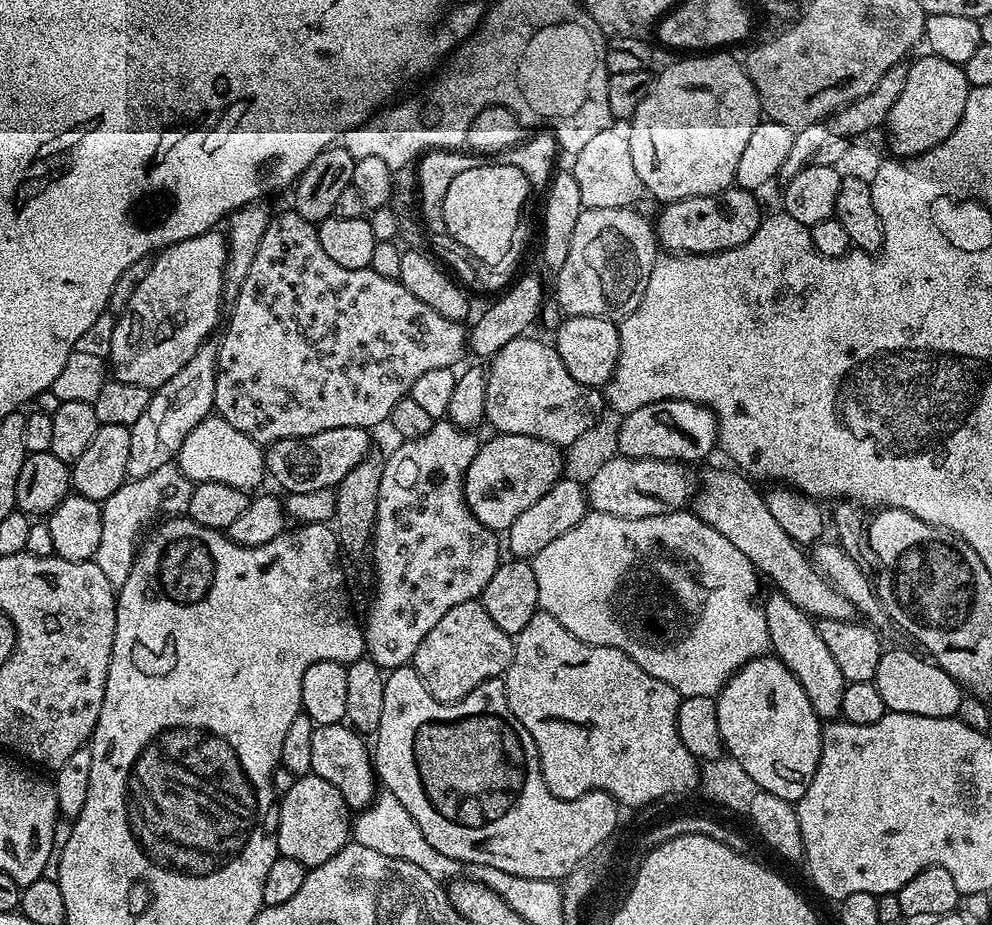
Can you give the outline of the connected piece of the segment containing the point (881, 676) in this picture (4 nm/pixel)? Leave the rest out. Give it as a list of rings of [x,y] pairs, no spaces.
[[[892,646],[880,653],[874,683],[878,694],[882,694],[885,709],[902,714],[918,714],[926,718],[955,717],[962,697],[960,683],[950,678],[950,674],[932,663],[931,659],[923,655],[915,656],[900,647]]]

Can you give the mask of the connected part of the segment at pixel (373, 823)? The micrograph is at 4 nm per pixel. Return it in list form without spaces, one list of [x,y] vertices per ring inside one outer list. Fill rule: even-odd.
[[[387,790],[381,791],[357,816],[360,817],[357,820],[355,817],[350,828],[350,836],[355,843],[370,846],[370,850],[378,850],[378,854],[386,854],[386,858],[402,858],[418,866],[418,870],[426,870],[426,874],[431,876],[443,878],[447,874],[450,861],[446,858],[446,854],[438,854],[438,850],[434,850],[434,846],[430,846],[430,842],[422,838],[418,822],[410,818],[406,806],[402,806],[402,802],[394,798],[394,794],[390,794]]]

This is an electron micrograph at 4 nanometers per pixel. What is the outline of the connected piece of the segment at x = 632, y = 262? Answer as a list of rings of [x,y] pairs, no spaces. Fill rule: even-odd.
[[[635,207],[618,210],[584,208],[578,214],[570,254],[555,273],[556,304],[569,316],[623,318],[642,302],[650,270],[658,259],[656,229]]]

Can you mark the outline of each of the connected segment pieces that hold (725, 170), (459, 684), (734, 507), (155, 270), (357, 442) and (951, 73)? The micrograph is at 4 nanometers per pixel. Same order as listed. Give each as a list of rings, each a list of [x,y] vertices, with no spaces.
[[[692,54],[689,60],[680,60],[677,64],[672,64],[661,76],[657,75],[652,81],[650,94],[642,98],[642,106],[632,116],[627,125],[628,141],[630,142],[630,155],[634,158],[634,166],[638,170],[638,178],[642,178],[642,186],[645,193],[659,202],[671,202],[674,200],[685,200],[695,196],[713,196],[719,192],[725,192],[727,188],[733,187],[738,170],[738,162],[742,162],[742,154],[746,151],[746,146],[750,139],[750,134],[754,134],[754,126],[758,126],[762,119],[760,111],[760,99],[756,93],[754,82],[750,82],[748,72],[739,59],[732,56],[720,56],[724,54]]]
[[[479,599],[467,600],[438,618],[438,626],[422,638],[410,664],[434,699],[443,704],[453,704],[466,698],[466,694],[482,682],[503,677],[512,661],[513,643],[513,637],[498,630],[494,618],[486,614]]]
[[[728,468],[706,469],[691,497],[690,508],[696,511],[701,525],[713,528],[726,538],[726,542],[738,546],[738,550],[750,558],[757,573],[765,581],[773,580],[775,591],[790,598],[798,610],[817,621],[851,620],[857,615],[856,607],[846,602],[846,598],[842,598],[842,594],[838,594],[832,583],[813,566],[809,553],[778,526],[768,509],[765,493],[759,492],[742,473],[731,472]]]
[[[220,230],[203,232],[201,236],[186,238],[186,242],[171,244],[153,259],[146,278],[130,297],[128,308],[115,317],[112,337],[108,340],[110,372],[115,379],[143,388],[161,388],[209,339],[212,327],[220,320],[220,303],[224,300],[224,268],[228,264],[228,241]]]
[[[342,426],[338,430],[322,430],[322,434],[314,434],[306,438],[286,438],[266,448],[266,472],[269,477],[272,476],[285,488],[285,493],[322,490],[323,488],[335,489],[336,485],[366,458],[370,449],[373,447],[369,429],[359,428],[358,426]]]
[[[924,54],[921,60],[911,61],[908,64],[906,74],[906,86],[899,96],[898,102],[894,102],[894,110],[890,110],[886,125],[887,143],[893,157],[907,158],[920,156],[926,150],[938,146],[958,126],[962,118],[962,110],[966,110],[966,98],[970,91],[970,85],[963,67],[954,62],[946,62],[946,58],[938,58],[931,54]]]

